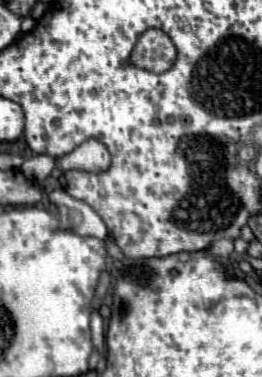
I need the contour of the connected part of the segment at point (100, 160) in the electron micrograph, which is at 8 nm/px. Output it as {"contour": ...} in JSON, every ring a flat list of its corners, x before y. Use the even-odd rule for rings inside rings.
{"contour":[[94,138,86,140,70,154,56,160,58,166,66,170,86,170,86,172,102,172,110,166,110,154,106,146]]}

